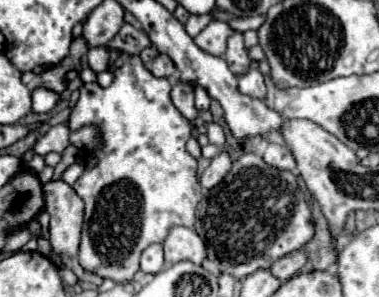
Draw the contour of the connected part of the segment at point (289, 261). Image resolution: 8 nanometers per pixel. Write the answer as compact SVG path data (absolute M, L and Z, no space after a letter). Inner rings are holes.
M298 249L298 253L288 253L286 257L280 257L278 261L274 261L274 265L270 265L270 271L280 279L286 281L290 277L294 277L308 261L308 253L306 249Z

